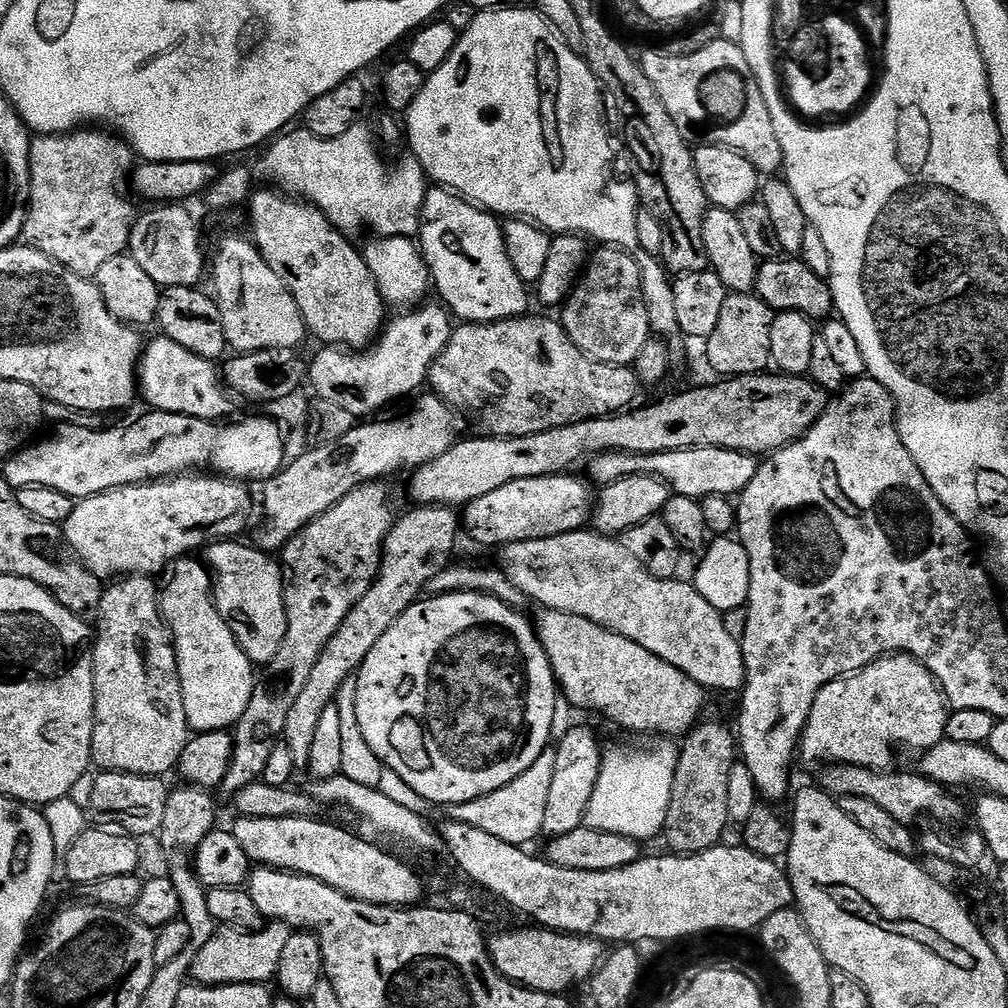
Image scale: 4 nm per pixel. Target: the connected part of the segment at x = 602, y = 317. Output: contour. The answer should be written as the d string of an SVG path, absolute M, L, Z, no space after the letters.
M611 246L597 247L575 288L564 301L558 319L570 342L590 359L623 368L635 365L638 354L642 354L642 346L654 336L650 314L646 314L642 274L635 255Z

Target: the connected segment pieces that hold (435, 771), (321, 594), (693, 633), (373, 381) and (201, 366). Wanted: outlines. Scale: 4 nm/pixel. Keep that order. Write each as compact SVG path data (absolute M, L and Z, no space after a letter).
M446 592L432 594L427 598L421 598L410 605L394 622L394 626L390 626L390 630L386 630L386 634L382 634L382 638L374 642L374 650L366 654L362 666L354 676L356 709L358 726L362 726L366 743L369 744L370 750L374 750L374 754L378 754L385 768L394 770L394 773L406 782L406 786L416 791L429 805L445 806L482 798L507 783L514 782L520 774L529 770L535 760L550 746L558 685L548 655L544 653L544 647L536 637L535 627L530 623L529 617L527 620L523 616L523 611L512 608L498 598L477 592Z
M384 482L363 484L354 489L342 502L338 502L326 514L314 518L282 549L282 571L284 574L284 609L286 610L286 638L282 638L282 646L278 646L278 654L266 666L268 672L256 681L256 689L250 694L250 703L242 718L234 725L232 741L234 754L230 762L230 770L226 770L223 791L234 794L246 786L257 783L266 770L266 762L274 746L281 743L286 726L286 718L290 718L290 709L298 702L298 694L302 694L306 682L322 650L330 642L334 634L338 634L338 626L346 618L346 614L359 602L380 575L380 557L384 554L384 539L390 534L396 523L397 513L392 513L392 496Z
M581 530L567 532L566 534L554 534L550 538L538 538L537 540L505 544L501 552L504 553L501 554L500 560L498 560L499 567L504 569L505 574L510 578L510 582L514 582L514 586L518 586L518 590L522 590L522 594L526 594L533 605L536 603L540 604L536 606L541 609L549 608L550 610L558 610L562 614L572 614L578 618L586 618L622 638L630 638L630 642L638 642L638 646L642 646L645 650L650 650L650 654L662 658L662 662L670 662L670 666L676 666L678 670L682 670L682 674L694 678L694 682L698 682L706 690L712 691L713 688L716 692L733 692L733 694L736 694L743 689L744 679L746 678L744 655L740 649L739 640L730 638L730 633L726 631L721 612L714 606L710 606L710 602L706 602L706 598L702 598L702 594L698 594L695 583L688 581L687 584L686 581L680 580L681 578L663 580L649 574L640 565L638 558L634 558L634 554L630 554L630 550L626 550L626 546L619 539L606 536L604 533L595 530Z
M421 303L413 307L405 316L396 316L385 323L378 339L371 346L360 350L345 350L340 346L324 346L319 350L316 357L311 357L308 365L307 379L310 381L310 388L316 391L315 395L326 402L335 402L342 406L342 410L350 410L358 418L368 418L379 408L400 400L403 396L411 397L425 387L428 372L434 366L434 362L446 350L454 331L454 320L443 303L436 304Z
M163 334L157 337L157 340L152 340L149 344L147 341L138 365L138 392L142 400L148 403L147 407L158 412L173 412L199 420L227 421L231 417L228 415L235 410L237 401L224 383L221 369L213 361L178 346L178 342L174 342L170 337Z

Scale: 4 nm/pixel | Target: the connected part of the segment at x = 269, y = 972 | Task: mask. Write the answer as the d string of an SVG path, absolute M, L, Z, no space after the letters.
M279 922L267 926L268 928L261 927L259 930L237 930L228 926L217 931L194 958L190 973L191 979L197 984L209 986L218 984L267 985L273 981L279 959L282 958L283 947L286 946L286 938L290 932L285 925Z

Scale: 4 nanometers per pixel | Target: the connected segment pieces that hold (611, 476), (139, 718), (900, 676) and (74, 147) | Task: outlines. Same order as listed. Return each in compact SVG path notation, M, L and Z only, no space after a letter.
M679 448L658 453L602 451L590 460L597 485L613 484L627 476L656 476L677 496L703 501L704 496L732 496L743 492L754 478L758 460L751 452L725 448Z
M125 576L109 583L102 594L100 615L94 621L94 643L92 646L92 673L94 674L94 738L92 739L92 762L97 769L106 772L125 772L139 776L167 777L167 772L179 765L182 750L190 739L190 729L186 718L186 706L182 702L182 686L176 676L176 648L172 645L171 635L160 614L160 598L157 581L151 576Z
M903 654L883 656L861 672L840 676L834 682L822 686L822 690L818 690L818 698L814 698L814 706L808 715L808 725L800 735L798 752L801 757L805 756L810 763L817 763L816 765L821 762L853 764L872 768L876 772L887 772L895 765L892 763L896 760L896 752L923 754L938 746L938 742L946 738L944 731L949 715L950 709L944 699L944 692L930 674L930 670L922 666L922 662Z
M77 130L33 139L28 159L32 194L24 223L23 243L54 258L54 262L66 266L66 270L74 274L95 278L98 270L102 270L103 264L110 262L110 258L118 258L128 252L138 208L120 193L120 187L126 184L126 177L133 171L132 160L134 153L127 140L108 130Z

